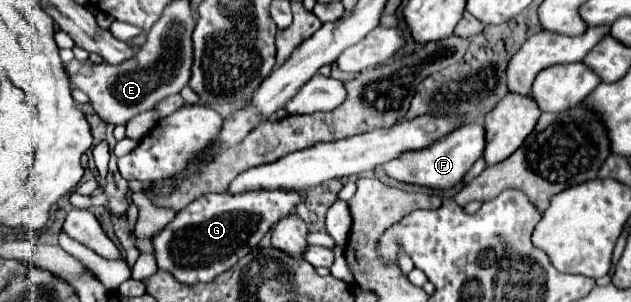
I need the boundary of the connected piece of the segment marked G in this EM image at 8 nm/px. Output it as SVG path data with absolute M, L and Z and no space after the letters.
M244 191L242 195L230 193L204 195L202 199L196 199L194 203L178 211L174 221L170 221L166 229L154 237L156 263L160 269L170 271L178 281L186 285L212 281L216 275L228 271L232 265L238 263L238 259L246 257L252 249L256 249L260 239L272 231L274 223L278 223L278 219L284 219L286 215L292 215L300 201L302 201L300 191Z

